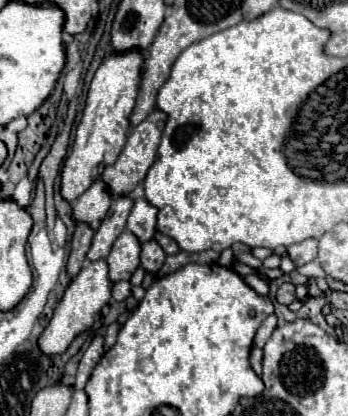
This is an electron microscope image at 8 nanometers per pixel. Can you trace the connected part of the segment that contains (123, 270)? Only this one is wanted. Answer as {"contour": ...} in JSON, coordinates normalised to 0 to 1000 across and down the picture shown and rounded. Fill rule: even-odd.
{"contour":[[[365,553],[330,577],[330,587],[307,615],[313,668],[325,683],[376,668],[376,659],[399,639],[399,606],[405,606],[405,587]]]}

